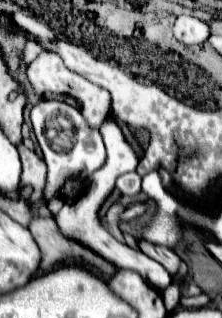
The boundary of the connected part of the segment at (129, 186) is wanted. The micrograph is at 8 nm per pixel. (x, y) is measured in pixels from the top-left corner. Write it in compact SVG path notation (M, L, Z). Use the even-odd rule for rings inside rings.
M132 172L132 174L118 176L116 188L118 188L122 194L126 194L126 196L136 196L136 194L140 192L140 182L142 182L142 178L140 178L136 172Z

